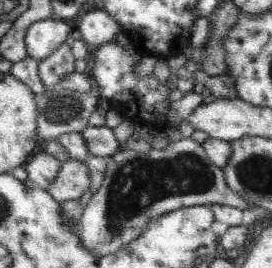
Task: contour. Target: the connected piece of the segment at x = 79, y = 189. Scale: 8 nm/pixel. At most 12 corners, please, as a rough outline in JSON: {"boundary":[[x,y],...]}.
{"boundary":[[64,161],[49,193],[58,202],[78,200],[91,187],[89,167]]}

